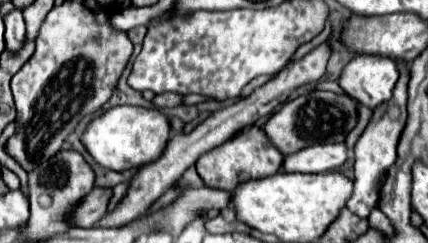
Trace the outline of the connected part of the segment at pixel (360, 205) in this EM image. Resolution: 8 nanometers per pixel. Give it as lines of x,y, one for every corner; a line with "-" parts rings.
396,62
400,78
392,90
392,98
380,106
374,108
372,118
366,126
366,130
362,132
360,140
354,146
354,156
356,156
356,164
354,164
354,192
346,204
346,208
350,212
354,212
358,218
366,220
368,214
376,208
378,204
378,182
380,182
380,174
384,170
388,170
394,162
396,162
396,146
400,140
400,134
404,130
406,124
406,88
408,88
408,80
410,80
410,68
404,62

